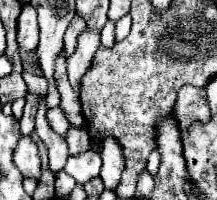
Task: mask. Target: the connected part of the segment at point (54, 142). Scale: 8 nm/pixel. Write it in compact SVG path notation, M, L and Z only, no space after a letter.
M39 97L37 103L39 103L39 111L37 111L37 127L35 127L35 131L37 131L37 135L43 139L43 143L49 149L49 167L51 167L51 171L59 173L65 167L65 161L69 157L67 143L65 143L65 139L61 135L57 135L51 129L49 121L47 121L49 107L47 107L45 97Z

